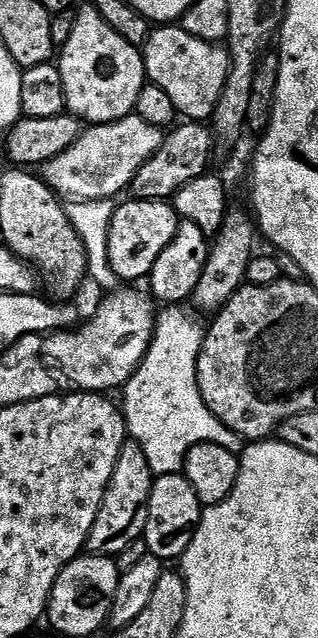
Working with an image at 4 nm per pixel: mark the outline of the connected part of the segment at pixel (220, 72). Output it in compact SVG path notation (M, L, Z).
M179 25L154 28L143 47L146 78L170 96L178 114L192 122L210 120L229 81L231 67L228 48L188 35Z

